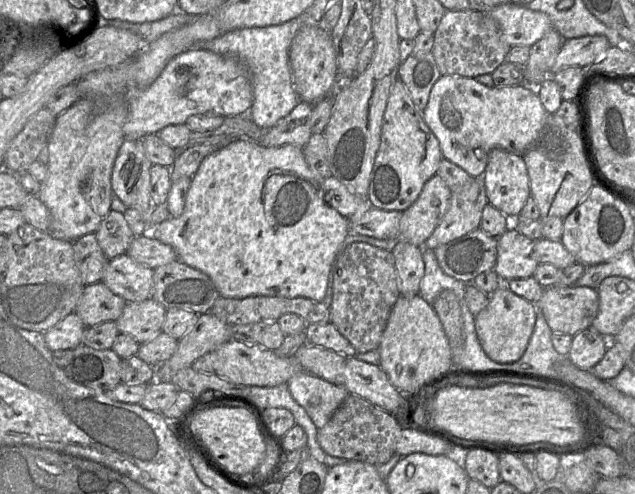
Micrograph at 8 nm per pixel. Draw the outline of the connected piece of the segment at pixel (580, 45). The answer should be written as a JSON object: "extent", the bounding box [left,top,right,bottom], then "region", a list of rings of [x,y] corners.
{"extent":[550,35,610,78],"region":[[[603,35],[564,40],[551,67],[550,77],[553,78],[558,71],[569,66],[590,66],[595,60],[600,60],[609,47],[610,43]]]}

